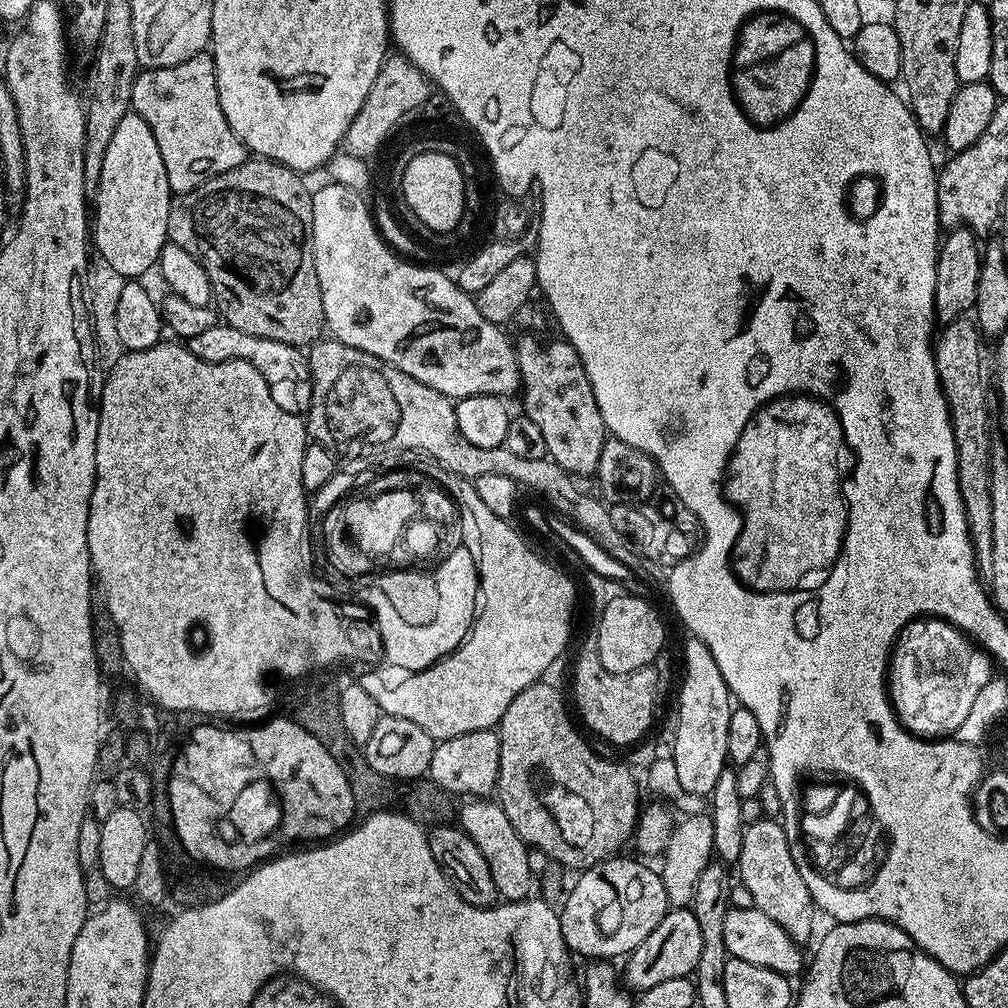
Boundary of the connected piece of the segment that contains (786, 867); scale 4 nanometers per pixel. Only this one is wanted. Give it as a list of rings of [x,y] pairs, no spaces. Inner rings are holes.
[[[761,818],[747,825],[742,838],[742,854],[738,861],[740,868],[739,883],[744,884],[754,897],[754,908],[762,910],[762,914],[774,918],[794,943],[807,945],[812,931],[816,928],[818,909],[810,890],[806,890],[806,882],[802,874],[798,874],[798,866],[794,866],[794,854],[790,854],[790,842],[786,838],[786,830],[779,819]]]

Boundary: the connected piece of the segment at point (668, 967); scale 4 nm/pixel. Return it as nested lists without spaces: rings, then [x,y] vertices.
[[[673,907],[662,922],[642,938],[640,945],[628,953],[623,961],[624,968],[622,964],[623,983],[639,994],[650,990],[650,986],[658,986],[658,982],[670,982],[670,978],[691,977],[701,954],[702,929],[698,926],[698,918],[694,918],[691,907]]]

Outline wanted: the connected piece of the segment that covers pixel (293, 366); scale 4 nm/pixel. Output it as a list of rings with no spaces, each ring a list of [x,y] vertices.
[[[217,322],[205,330],[203,334],[187,337],[186,346],[202,362],[226,362],[227,360],[245,360],[266,378],[278,397],[282,410],[290,410],[297,414],[307,413],[312,401],[312,375],[308,369],[308,357],[293,344],[278,342],[270,338],[258,338],[254,334],[246,334],[242,330],[234,330],[234,326]]]

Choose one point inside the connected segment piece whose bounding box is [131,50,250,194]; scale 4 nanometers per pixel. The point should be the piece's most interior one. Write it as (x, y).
(180, 103)

